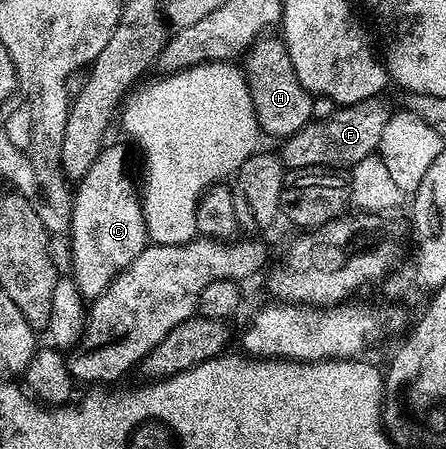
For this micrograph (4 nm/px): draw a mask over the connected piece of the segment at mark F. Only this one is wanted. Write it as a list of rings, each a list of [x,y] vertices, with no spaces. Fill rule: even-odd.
[[[381,97],[369,98],[336,109],[328,119],[313,119],[307,122],[306,127],[297,130],[281,143],[282,165],[291,171],[329,168],[334,172],[342,172],[347,168],[353,168],[360,160],[377,151],[380,140],[384,136],[384,124],[388,124],[392,110],[382,101]]]

